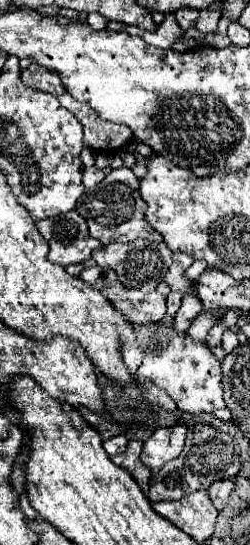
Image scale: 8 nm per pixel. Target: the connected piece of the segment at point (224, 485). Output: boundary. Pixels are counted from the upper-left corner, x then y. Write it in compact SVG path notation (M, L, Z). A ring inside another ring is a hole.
M219 481L219 483L213 483L209 487L209 497L211 497L217 511L225 509L231 491L233 491L233 481Z

